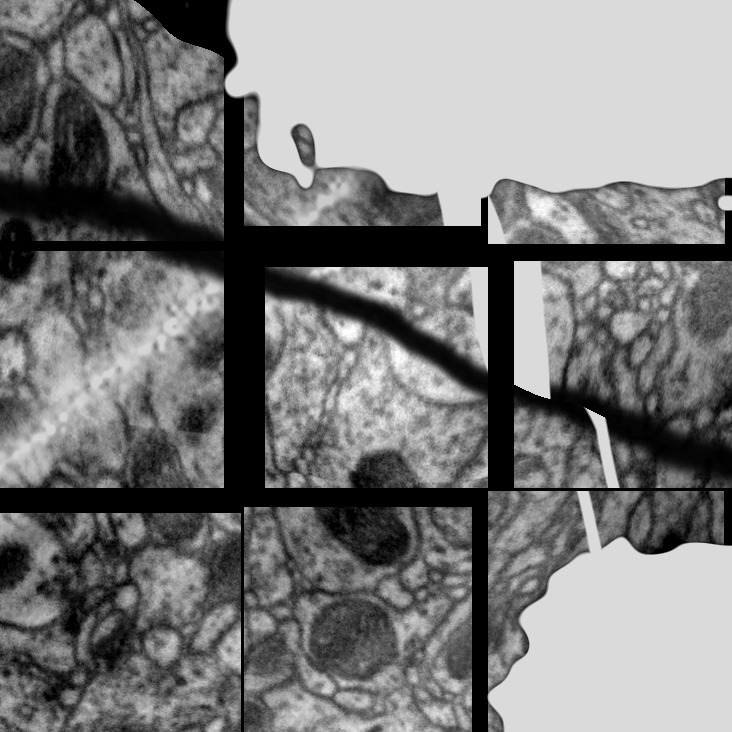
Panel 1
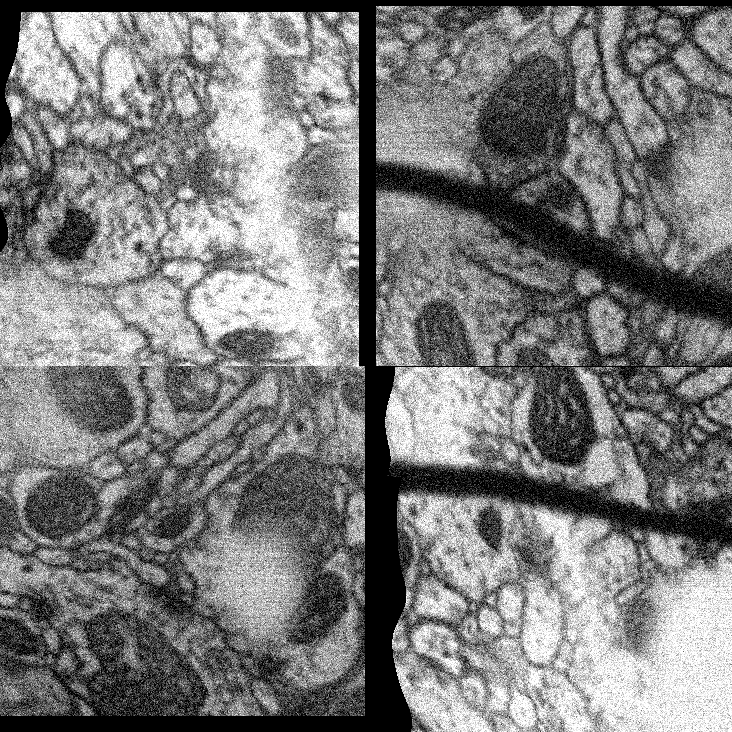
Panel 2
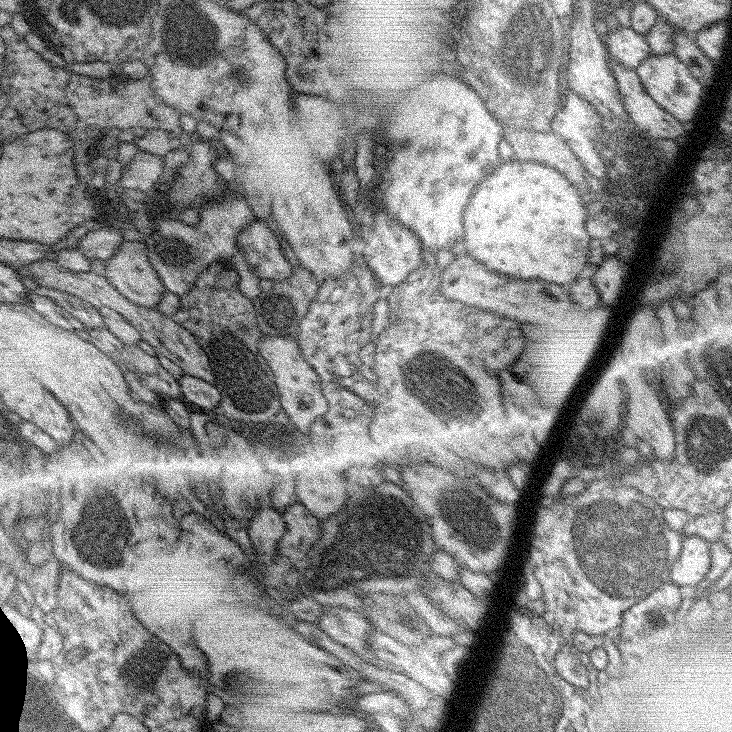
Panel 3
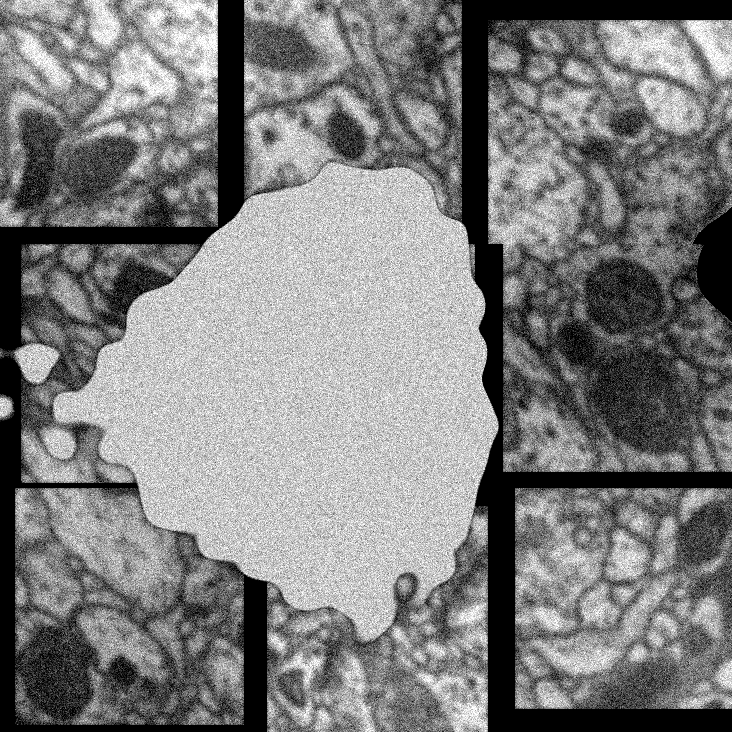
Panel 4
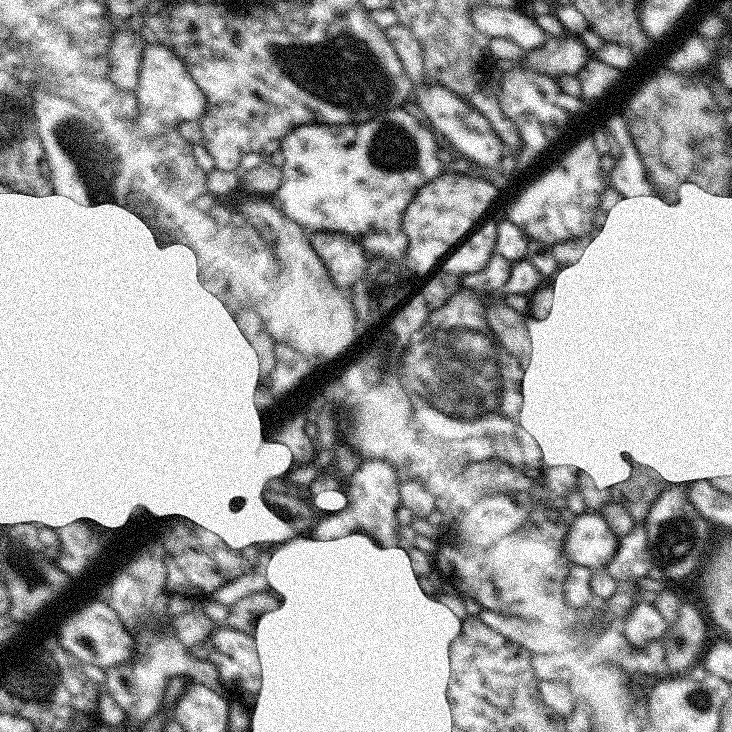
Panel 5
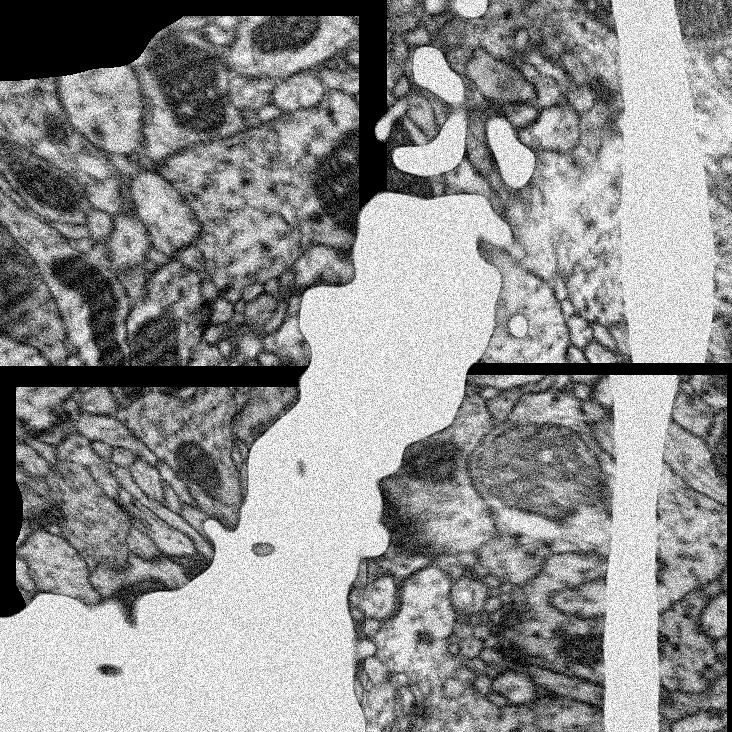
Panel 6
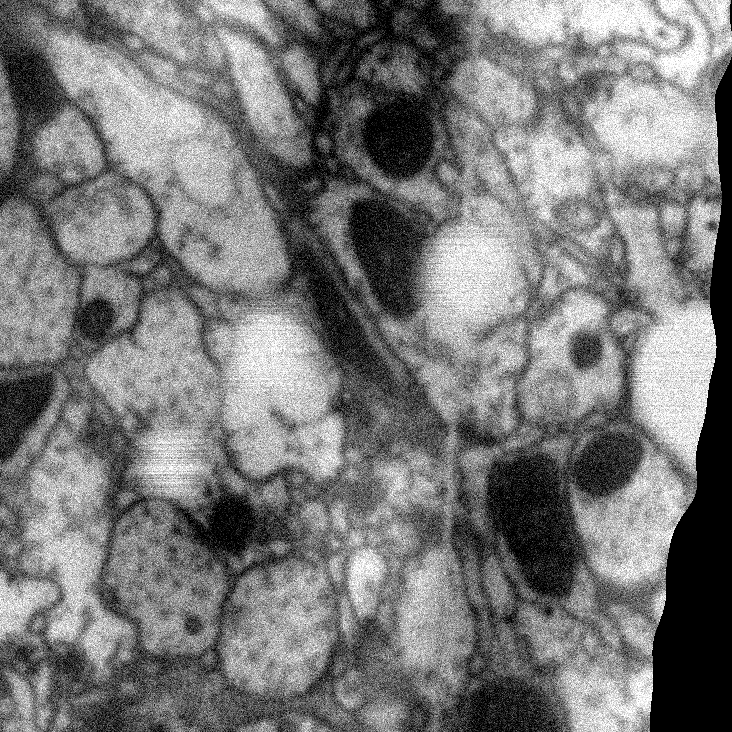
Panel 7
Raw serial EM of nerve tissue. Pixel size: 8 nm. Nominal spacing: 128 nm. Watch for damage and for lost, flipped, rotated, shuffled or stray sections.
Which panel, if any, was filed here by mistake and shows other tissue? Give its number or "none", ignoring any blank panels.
7

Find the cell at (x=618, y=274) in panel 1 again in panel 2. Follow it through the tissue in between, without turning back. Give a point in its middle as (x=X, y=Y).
(x=585, y=158)

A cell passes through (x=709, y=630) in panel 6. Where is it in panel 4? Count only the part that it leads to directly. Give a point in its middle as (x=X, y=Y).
(x=629, y=560)

